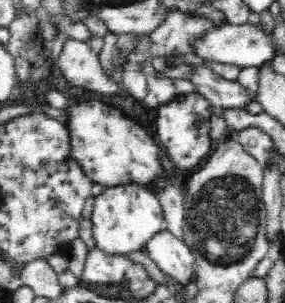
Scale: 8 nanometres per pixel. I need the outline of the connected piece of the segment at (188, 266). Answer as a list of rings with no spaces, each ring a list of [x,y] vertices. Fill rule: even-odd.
[[[171,231],[158,232],[148,240],[144,252],[163,273],[173,277],[180,286],[194,281],[196,257],[185,241]]]

